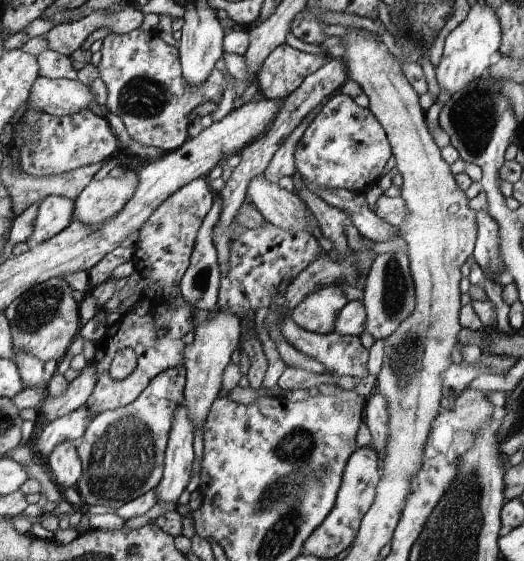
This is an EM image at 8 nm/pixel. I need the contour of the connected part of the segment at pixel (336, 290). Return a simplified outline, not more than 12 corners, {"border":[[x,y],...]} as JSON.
{"border":[[339,284],[319,285],[290,315],[305,331],[330,334],[348,302]]}

